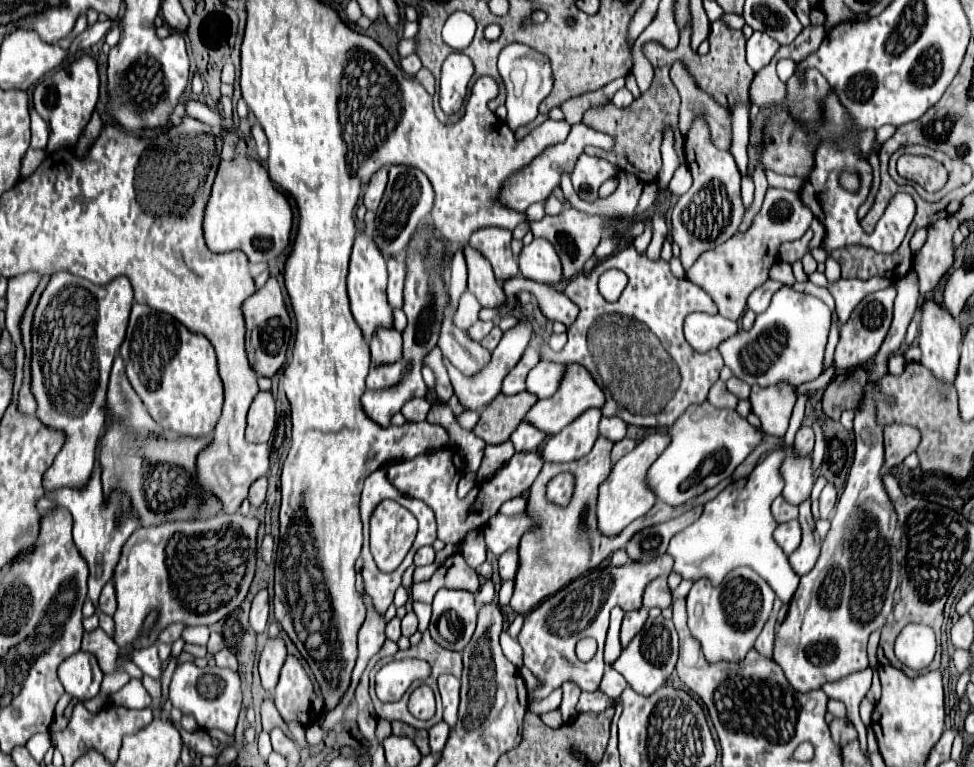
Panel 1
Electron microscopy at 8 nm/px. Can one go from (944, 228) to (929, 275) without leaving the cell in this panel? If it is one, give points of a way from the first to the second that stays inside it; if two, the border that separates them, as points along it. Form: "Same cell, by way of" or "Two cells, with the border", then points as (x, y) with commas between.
Same cell, by way of (937, 252)

